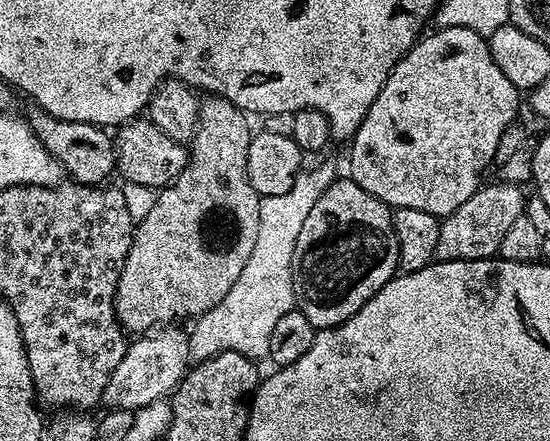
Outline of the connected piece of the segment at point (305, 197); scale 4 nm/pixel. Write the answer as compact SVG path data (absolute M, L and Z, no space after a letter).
M331 164L309 168L300 170L293 186L285 190L285 194L260 199L257 242L253 245L253 254L249 254L249 262L245 262L245 270L241 270L237 282L233 282L229 294L225 294L213 310L194 321L195 329L189 332L192 361L208 360L222 352L236 352L252 358L267 356L269 337L273 335L278 320L296 307L293 269L297 234L301 234L301 226L305 226L305 218L309 218L309 210L313 210L317 198L321 198L321 194L325 194L337 178Z

